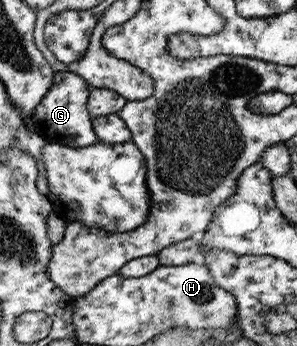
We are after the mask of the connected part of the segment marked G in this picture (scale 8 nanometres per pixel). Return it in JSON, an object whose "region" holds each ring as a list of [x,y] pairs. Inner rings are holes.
{"region":[[[60,71],[55,75],[55,81],[48,91],[47,97],[35,111],[33,123],[35,132],[50,143],[68,147],[88,147],[98,144],[98,138],[92,129],[94,121],[90,121],[86,101],[88,101],[88,83],[82,76],[68,71]]]}

